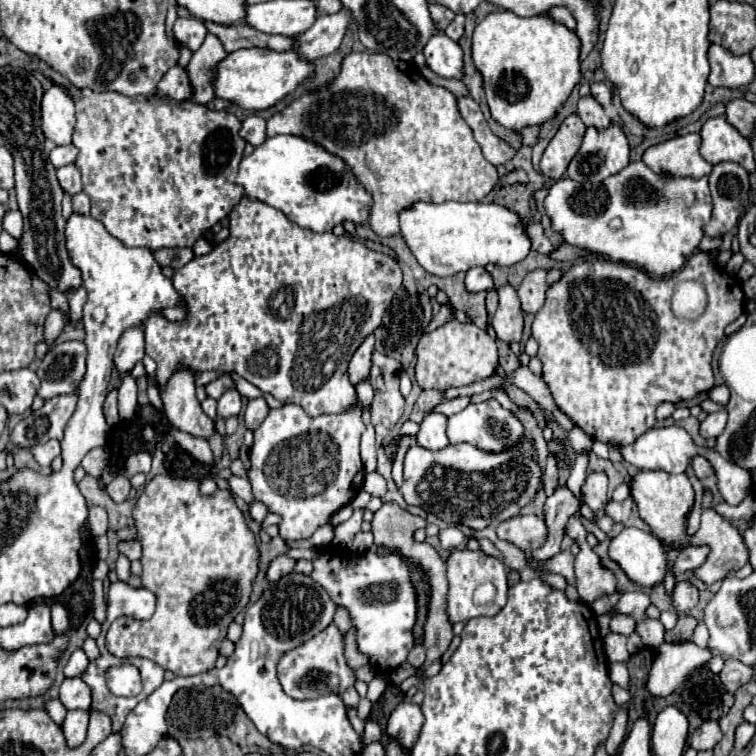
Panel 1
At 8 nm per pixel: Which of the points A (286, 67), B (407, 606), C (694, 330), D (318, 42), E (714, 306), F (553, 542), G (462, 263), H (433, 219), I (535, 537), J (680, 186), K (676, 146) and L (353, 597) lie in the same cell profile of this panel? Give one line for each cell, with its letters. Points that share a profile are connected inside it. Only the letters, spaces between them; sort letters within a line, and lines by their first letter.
A
B L
C E
D
F
G H
I
J
K

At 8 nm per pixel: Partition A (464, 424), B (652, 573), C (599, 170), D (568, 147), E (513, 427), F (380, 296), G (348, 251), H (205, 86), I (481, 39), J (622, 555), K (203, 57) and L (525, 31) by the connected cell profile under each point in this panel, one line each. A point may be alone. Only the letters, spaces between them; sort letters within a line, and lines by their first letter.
A E
B J
C
D
F G
H K
I L

